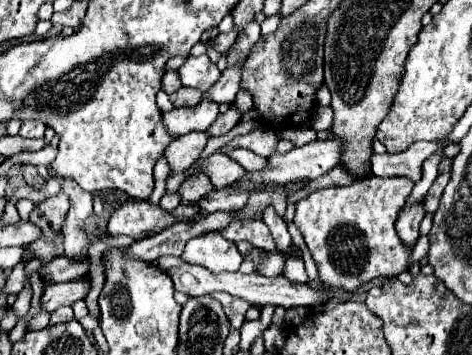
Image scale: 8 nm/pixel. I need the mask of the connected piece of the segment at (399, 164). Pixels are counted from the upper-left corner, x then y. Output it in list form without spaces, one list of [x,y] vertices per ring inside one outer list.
[[[417,141],[407,151],[401,151],[395,155],[374,152],[371,156],[371,172],[381,178],[405,175],[405,177],[411,177],[413,181],[419,181],[423,161],[439,153],[447,145],[449,141]]]

